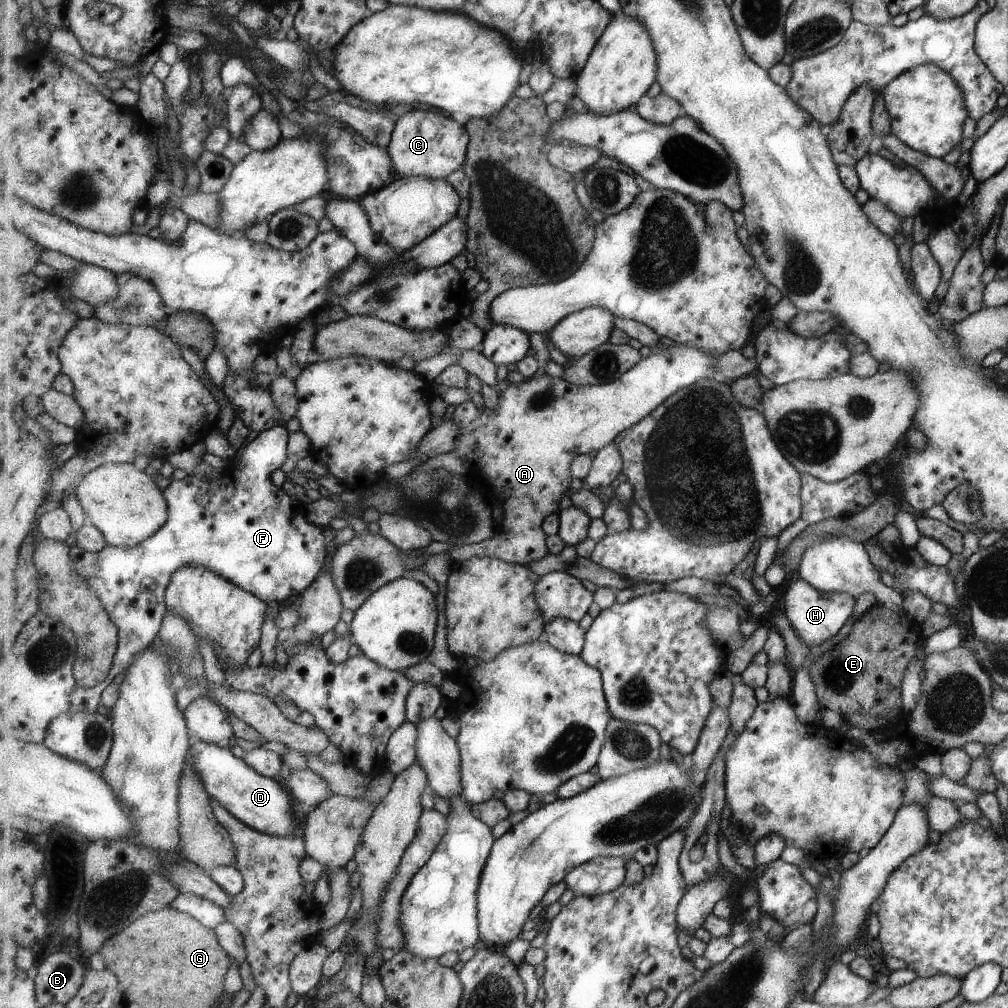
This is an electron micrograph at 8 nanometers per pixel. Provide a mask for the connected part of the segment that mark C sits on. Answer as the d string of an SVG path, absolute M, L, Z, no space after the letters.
M414 111L397 120L388 151L393 157L394 170L403 177L423 175L429 180L444 179L466 162L470 134L465 120L447 118L429 111Z

